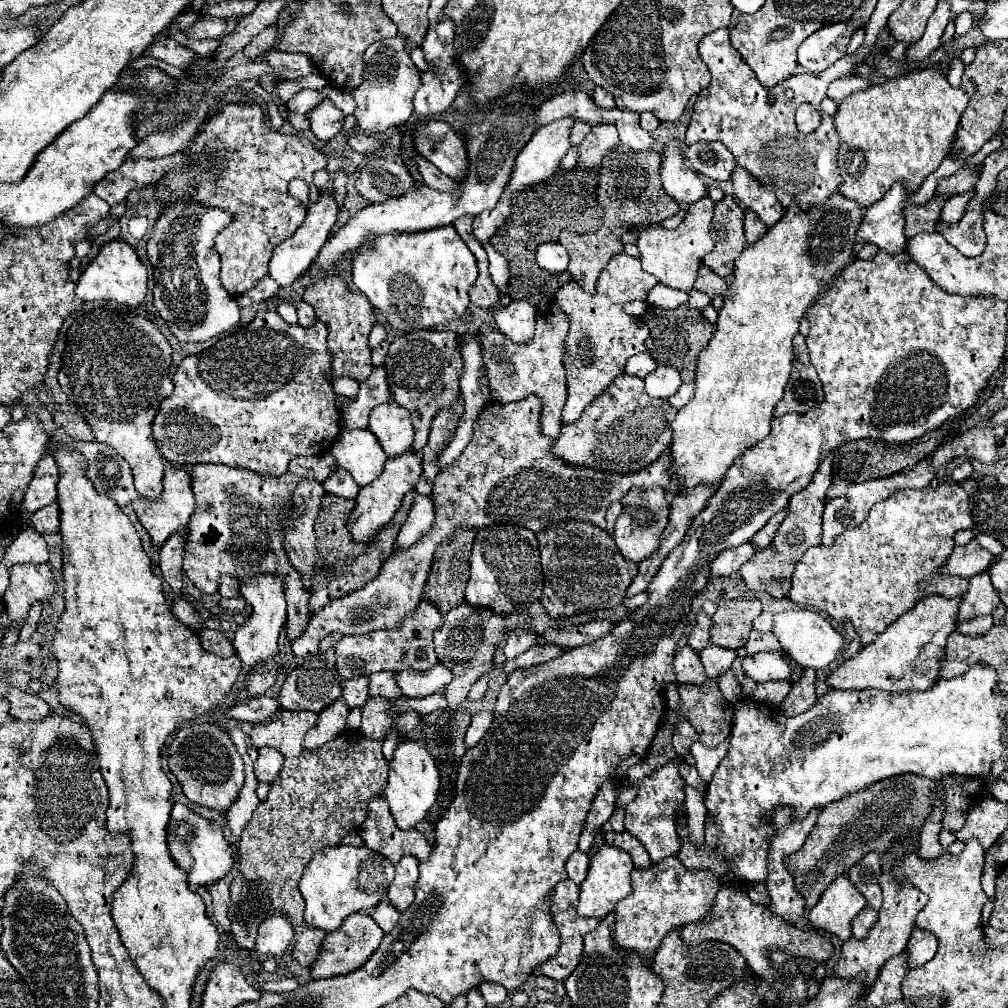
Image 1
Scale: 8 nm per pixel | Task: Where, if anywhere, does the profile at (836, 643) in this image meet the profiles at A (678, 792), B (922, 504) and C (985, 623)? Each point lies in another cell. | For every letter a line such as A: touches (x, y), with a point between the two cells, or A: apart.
A: apart
B: touches (819, 611)
C: apart

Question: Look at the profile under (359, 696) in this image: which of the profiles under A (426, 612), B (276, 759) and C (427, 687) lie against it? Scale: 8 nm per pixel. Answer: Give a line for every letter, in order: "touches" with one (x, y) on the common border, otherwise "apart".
A: touches (355, 676)
B: apart
C: apart

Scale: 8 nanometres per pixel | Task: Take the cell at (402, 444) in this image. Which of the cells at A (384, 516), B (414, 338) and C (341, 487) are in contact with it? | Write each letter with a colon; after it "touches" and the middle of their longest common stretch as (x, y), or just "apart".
A: touches (399, 453)
B: touches (410, 417)
C: apart

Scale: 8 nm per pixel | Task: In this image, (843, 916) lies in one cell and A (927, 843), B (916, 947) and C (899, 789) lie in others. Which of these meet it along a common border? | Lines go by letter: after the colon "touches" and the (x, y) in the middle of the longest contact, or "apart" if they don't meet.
A: apart
B: apart
C: touches (824, 891)

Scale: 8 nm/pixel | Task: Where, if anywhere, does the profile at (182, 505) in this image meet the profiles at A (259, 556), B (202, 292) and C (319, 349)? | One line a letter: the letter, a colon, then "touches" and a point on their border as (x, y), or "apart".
A: touches (194, 495)
B: apart
C: touches (174, 466)

